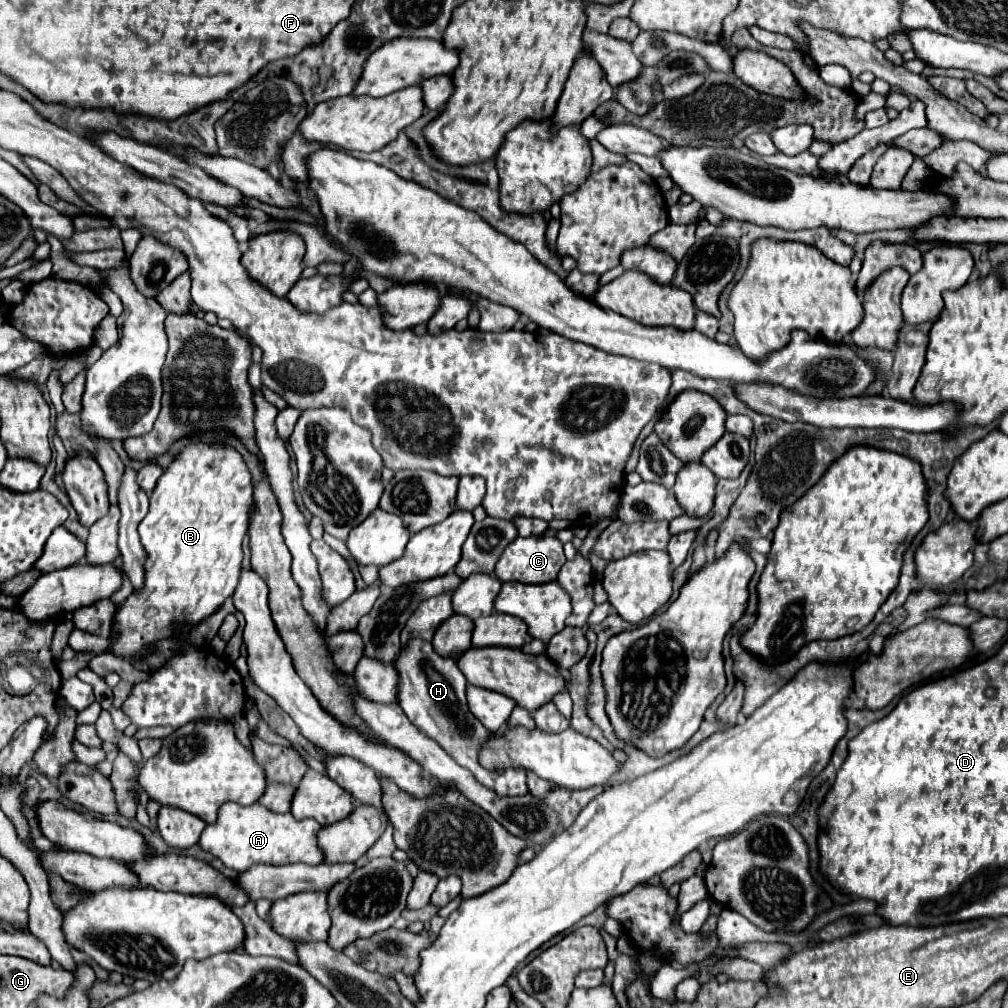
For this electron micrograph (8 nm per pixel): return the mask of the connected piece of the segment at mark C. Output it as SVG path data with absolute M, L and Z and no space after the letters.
M517 537L507 549L503 551L501 559L495 565L495 575L505 581L521 581L521 583L549 583L557 579L559 569L565 563L563 545L557 537Z

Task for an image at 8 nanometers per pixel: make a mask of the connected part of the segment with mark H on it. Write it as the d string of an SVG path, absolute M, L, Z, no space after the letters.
M413 639L411 643L405 643L401 647L401 653L393 665L399 675L397 701L415 727L419 727L431 739L435 739L459 765L467 767L481 785L493 789L499 795L513 797L529 793L523 769L507 769L505 773L491 773L483 771L483 767L479 765L477 755L481 751L481 745L489 737L489 729L485 729L483 723L475 719L475 715L471 715L467 707L467 697L465 697L467 681L463 673L457 669L455 659L441 657L439 653L435 653L429 641L423 643L423 639Z

